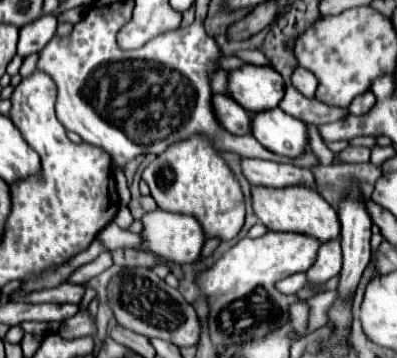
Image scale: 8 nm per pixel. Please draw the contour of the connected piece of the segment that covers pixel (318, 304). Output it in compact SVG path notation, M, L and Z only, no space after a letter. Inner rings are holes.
M333 290L320 293L308 300L308 304L310 304L310 322L308 322L310 332L314 332L326 324L326 310L337 299L338 293Z

